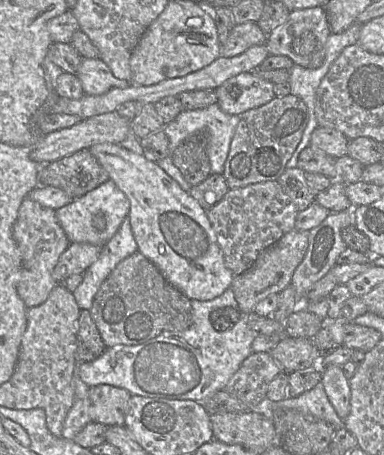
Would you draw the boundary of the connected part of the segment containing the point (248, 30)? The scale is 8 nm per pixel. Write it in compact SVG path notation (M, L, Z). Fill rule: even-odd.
M257 22L235 24L227 41L221 47L220 56L226 58L238 56L252 46L265 44L266 37Z

